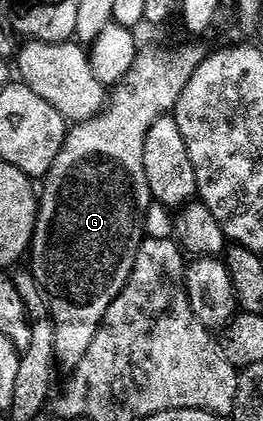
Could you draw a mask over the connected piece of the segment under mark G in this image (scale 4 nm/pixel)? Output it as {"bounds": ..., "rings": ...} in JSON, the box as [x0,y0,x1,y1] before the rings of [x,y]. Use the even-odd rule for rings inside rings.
{"bounds":[28,47,204,369],"rings":[[[182,47],[179,51],[146,51],[139,50],[136,61],[132,65],[132,69],[128,69],[128,73],[120,82],[114,84],[112,94],[109,96],[105,110],[102,111],[95,119],[90,119],[84,123],[71,126],[66,132],[66,140],[60,149],[60,153],[56,157],[56,161],[52,165],[52,169],[47,173],[44,180],[44,186],[41,188],[40,198],[38,200],[38,220],[34,226],[34,238],[30,240],[30,250],[28,252],[29,270],[33,271],[34,279],[38,283],[38,288],[46,296],[46,306],[50,309],[50,319],[54,322],[54,354],[57,362],[62,363],[67,369],[73,369],[78,366],[85,353],[86,347],[90,343],[90,338],[94,336],[98,330],[98,325],[102,318],[106,316],[106,311],[110,307],[110,302],[122,292],[122,286],[126,283],[126,279],[130,276],[132,266],[131,255],[132,248],[135,246],[136,238],[134,234],[140,231],[140,224],[144,219],[144,209],[151,206],[152,196],[150,186],[148,185],[148,177],[144,173],[144,141],[148,137],[148,129],[152,125],[156,125],[156,121],[160,117],[171,114],[174,106],[180,101],[180,93],[184,93],[184,85],[188,85],[188,81],[192,81],[192,73],[196,73],[196,69],[200,66],[204,58],[204,51],[198,47]]]}

